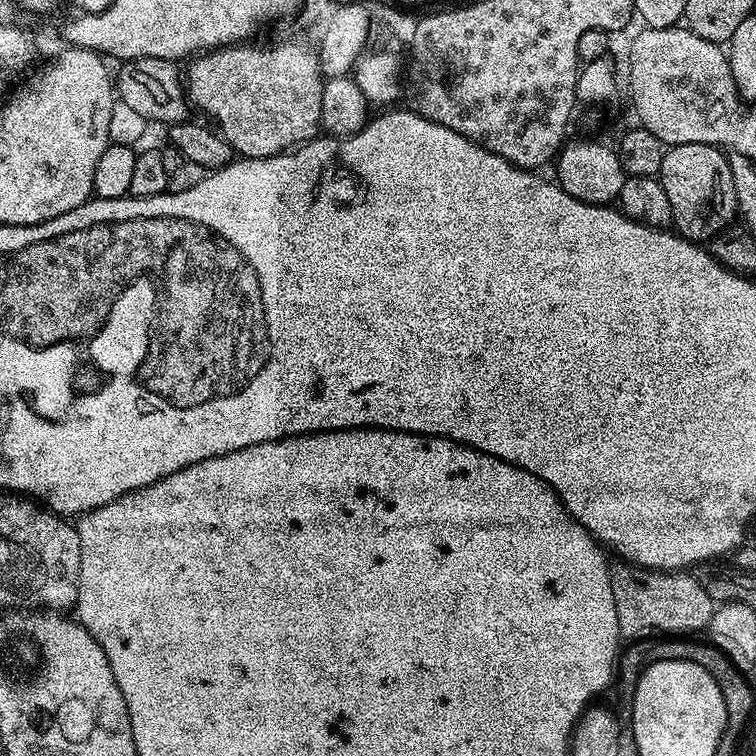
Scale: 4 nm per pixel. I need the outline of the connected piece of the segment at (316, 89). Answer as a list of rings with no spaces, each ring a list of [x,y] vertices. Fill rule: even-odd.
[[[290,40],[287,44],[259,45],[241,42],[197,55],[186,68],[186,95],[193,109],[201,108],[218,129],[233,153],[261,160],[317,139],[321,131],[322,90],[325,77],[320,75],[320,60],[311,47]]]

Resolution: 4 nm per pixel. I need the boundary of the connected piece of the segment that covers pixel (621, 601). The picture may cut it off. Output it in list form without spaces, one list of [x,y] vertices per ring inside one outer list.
[[[620,562],[611,569],[614,606],[618,610],[620,635],[625,641],[636,642],[643,636],[660,634],[700,634],[712,621],[714,602],[700,585],[699,579],[687,571],[655,572]]]

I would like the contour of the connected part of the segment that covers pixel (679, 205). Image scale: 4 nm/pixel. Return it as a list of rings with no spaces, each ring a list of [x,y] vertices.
[[[715,144],[671,145],[662,158],[658,179],[662,190],[666,190],[666,198],[670,198],[675,231],[686,239],[711,241],[727,229],[724,227],[732,219],[737,219],[738,205],[732,171],[727,156]]]

